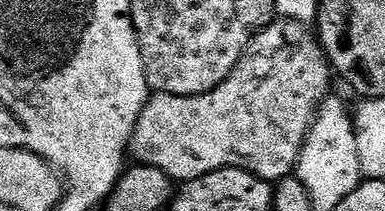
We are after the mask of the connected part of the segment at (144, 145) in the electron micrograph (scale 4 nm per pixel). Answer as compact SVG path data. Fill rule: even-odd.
M274 20L257 34L240 63L225 82L218 84L218 88L202 96L153 93L144 103L144 111L132 133L131 157L141 166L162 168L162 172L166 172L166 176L170 176L176 184L222 168L242 168L275 184L295 171L296 161L320 106L329 97L332 78L334 71L328 55L315 33L299 22Z

